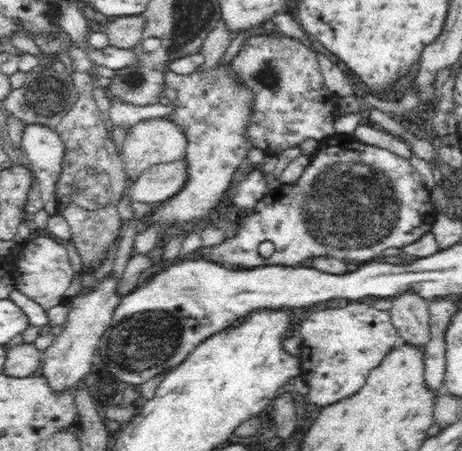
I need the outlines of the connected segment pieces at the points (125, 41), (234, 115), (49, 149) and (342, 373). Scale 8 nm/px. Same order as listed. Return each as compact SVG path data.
M140 15L115 17L107 26L105 33L109 44L116 48L133 48L141 42L146 19Z
M229 64L214 66L206 72L194 71L186 76L174 72L166 74L167 87L177 90L179 104L173 113L163 118L175 122L187 138L185 157L188 178L176 196L157 204L146 216L144 223L147 228L184 228L184 224L185 228L198 226L200 220L204 220L224 200L228 186L249 150L249 138L245 132L250 120L253 92L237 78Z
M38 123L24 127L21 148L25 150L30 169L35 174L38 184L35 187L44 202L44 209L54 215L57 212L57 193L55 182L60 176L64 158L64 143L55 129Z
M348 304L343 308L328 308L310 314L298 325L301 337L301 376L309 387L305 397L320 407L351 398L364 386L372 369L380 366L386 354L404 341L392 325L391 314L368 304Z

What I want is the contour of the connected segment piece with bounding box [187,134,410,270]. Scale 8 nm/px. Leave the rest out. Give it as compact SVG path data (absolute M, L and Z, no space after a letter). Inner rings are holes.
M334 134L322 141L319 141L319 146L315 153L311 155L310 162L302 172L302 175L294 183L283 184L278 188L268 191L264 197L262 197L256 206L252 209L252 212L248 216L236 223L231 229L231 233L224 241L219 244L215 244L211 247L203 247L196 242L192 242L187 246L191 251L194 251L195 258L212 261L214 263L220 263L227 267L236 269L254 269L262 266L292 266L300 267L307 264L310 258L318 258L318 256L326 256L330 258L336 258L338 260L358 260L358 262L368 262L376 256L380 256L384 250L400 250L400 177L398 176L400 170L400 160L402 160L402 168L410 168L407 158L398 157L395 153L382 149L378 146L367 145L358 141L353 134ZM262 242L272 242L274 244L274 252L268 258L264 258L258 253L258 246Z

